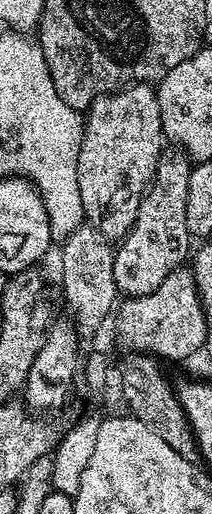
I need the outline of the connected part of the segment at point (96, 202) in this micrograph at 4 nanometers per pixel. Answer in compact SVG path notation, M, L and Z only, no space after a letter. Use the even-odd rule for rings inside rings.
M152 84L128 85L115 93L108 93L95 99L87 110L83 121L77 178L79 196L83 198L85 221L110 239L120 239L131 231L139 215L139 203L145 197L163 152L161 112L157 102L157 90Z

